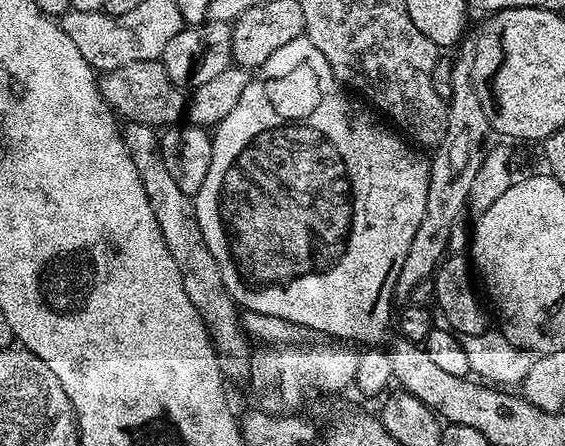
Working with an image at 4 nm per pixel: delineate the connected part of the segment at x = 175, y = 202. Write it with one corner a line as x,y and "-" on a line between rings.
127,122
121,133
125,148
133,160
133,168
137,168
137,176
141,176
141,188
145,188
145,196
149,196
149,208
153,208
153,216
157,216
157,228
161,228
161,236
165,236
165,248
169,248
169,256
173,256
177,272
181,272
185,296
193,300
193,308
197,308
197,312
203,317
216,354
224,363
235,362
243,357
246,359
249,338
240,322
240,307
229,296
221,280
217,260
213,260
213,252
209,252
205,244
192,195
181,192
173,175
165,168
165,160
159,147
161,138
156,127
140,122

